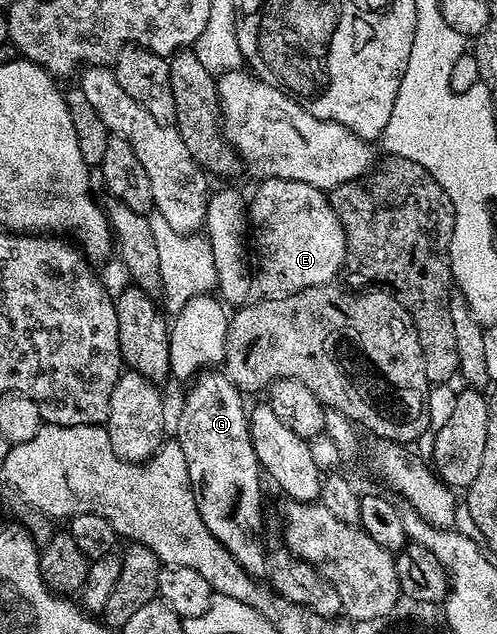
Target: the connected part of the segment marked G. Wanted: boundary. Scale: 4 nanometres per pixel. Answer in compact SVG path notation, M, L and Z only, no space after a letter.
M214 368L203 369L201 373L189 383L189 386L190 391L187 392L186 399L182 402L182 411L178 414L178 434L176 434L176 440L180 444L181 450L184 452L184 460L188 464L188 480L190 481L192 492L194 493L196 508L200 512L200 520L204 520L208 532L212 532L212 536L216 536L218 543L237 560L239 566L241 566L247 574L251 576L259 576L258 574L265 575L268 570L268 550L266 554L265 548L262 547L262 482L258 479L260 467L258 465L258 457L254 451L254 445L252 444L252 436L250 435L248 406L242 403L242 398L244 398L243 391L237 390L230 382L230 379L226 377L225 373L219 372Z

